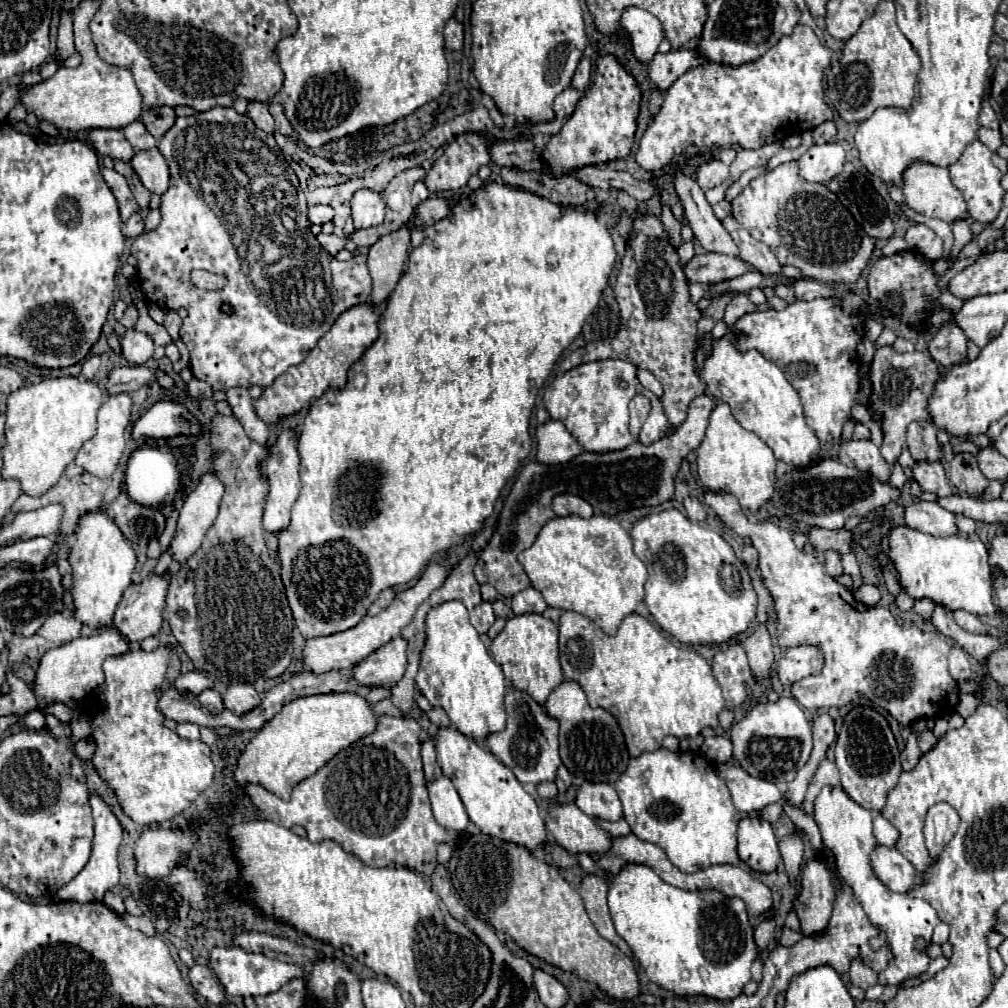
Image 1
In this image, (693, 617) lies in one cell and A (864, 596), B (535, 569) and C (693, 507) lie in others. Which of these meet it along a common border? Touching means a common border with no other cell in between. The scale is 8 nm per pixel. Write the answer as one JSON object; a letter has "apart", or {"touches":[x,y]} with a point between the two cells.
{"A":"apart","B":{"touches":[643,563]},"C":{"touches":[690,519]}}

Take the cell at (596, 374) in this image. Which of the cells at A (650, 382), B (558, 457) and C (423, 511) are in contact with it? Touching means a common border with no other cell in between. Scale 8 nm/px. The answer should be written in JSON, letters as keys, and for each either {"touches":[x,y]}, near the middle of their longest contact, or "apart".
{"A":{"touches":[645,387]},"B":{"touches":[569,432]},"C":{"touches":[546,383]}}

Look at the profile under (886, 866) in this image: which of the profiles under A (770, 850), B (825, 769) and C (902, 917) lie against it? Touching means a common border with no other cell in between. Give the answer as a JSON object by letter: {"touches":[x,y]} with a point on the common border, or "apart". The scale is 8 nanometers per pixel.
{"A":"apart","B":"apart","C":{"touches":[879,878]}}

